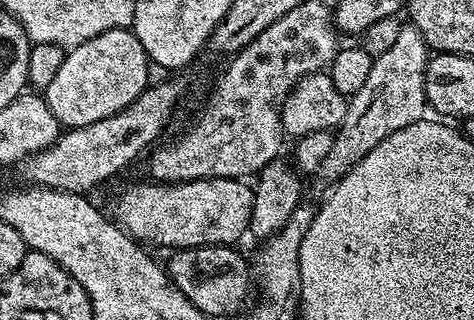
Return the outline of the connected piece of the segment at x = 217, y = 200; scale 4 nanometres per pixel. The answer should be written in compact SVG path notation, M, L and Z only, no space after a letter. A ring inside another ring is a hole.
M210 176L204 180L189 182L146 182L131 184L115 196L115 205L109 208L110 215L123 231L140 242L152 240L166 250L200 248L201 246L238 245L239 239L251 227L251 211L255 193L250 183L242 179L230 180L227 176Z

